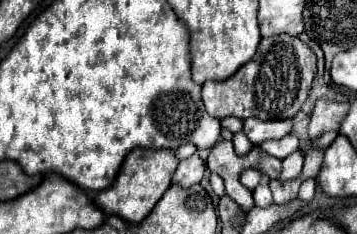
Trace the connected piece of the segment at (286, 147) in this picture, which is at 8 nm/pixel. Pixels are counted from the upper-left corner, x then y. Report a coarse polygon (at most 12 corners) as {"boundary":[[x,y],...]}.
{"boundary":[[295,135],[265,141],[261,149],[284,159],[299,149]]}

